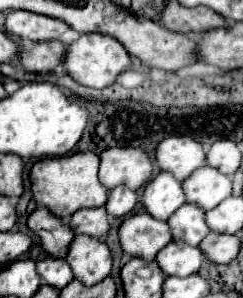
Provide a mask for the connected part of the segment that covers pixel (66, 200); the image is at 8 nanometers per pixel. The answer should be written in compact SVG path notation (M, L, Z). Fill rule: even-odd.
M75 152L67 156L41 158L31 168L31 190L39 206L47 206L55 216L69 218L79 208L105 206L109 190L101 186L97 178L99 156L95 152Z

